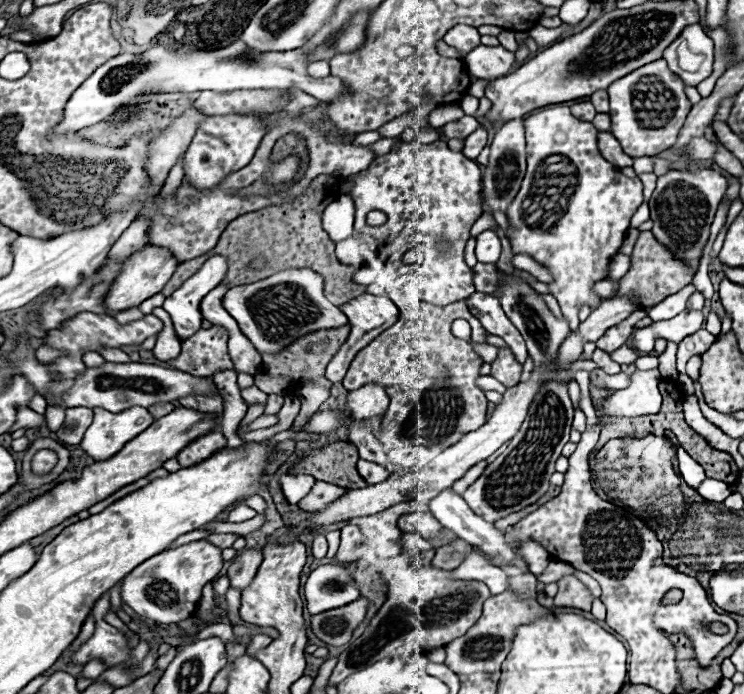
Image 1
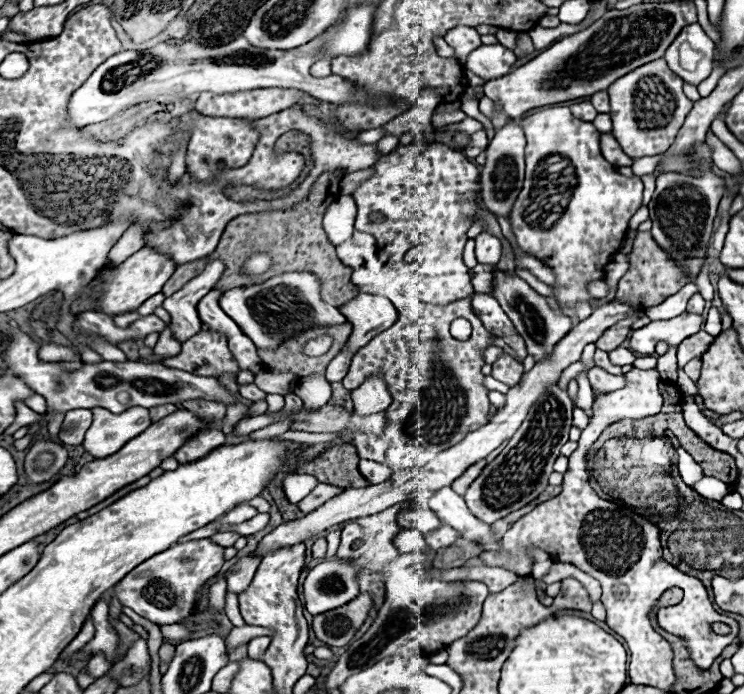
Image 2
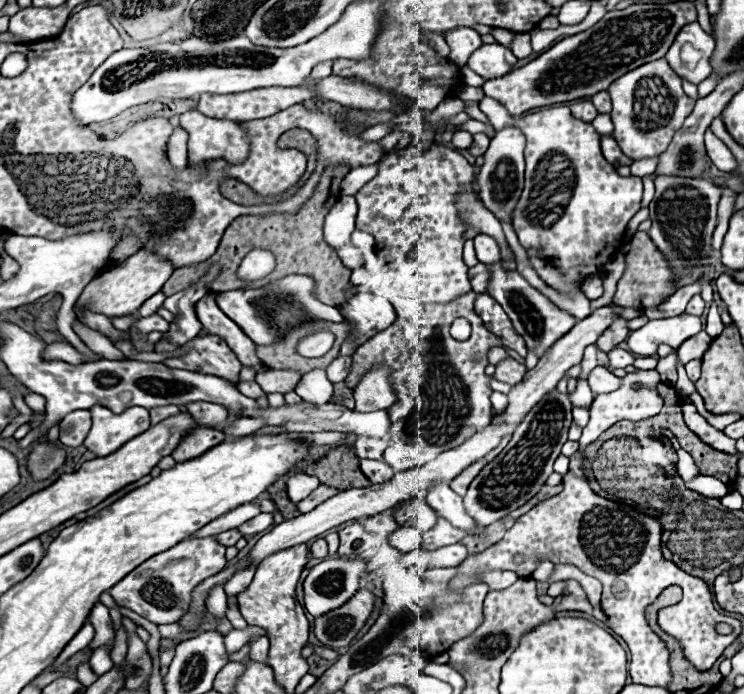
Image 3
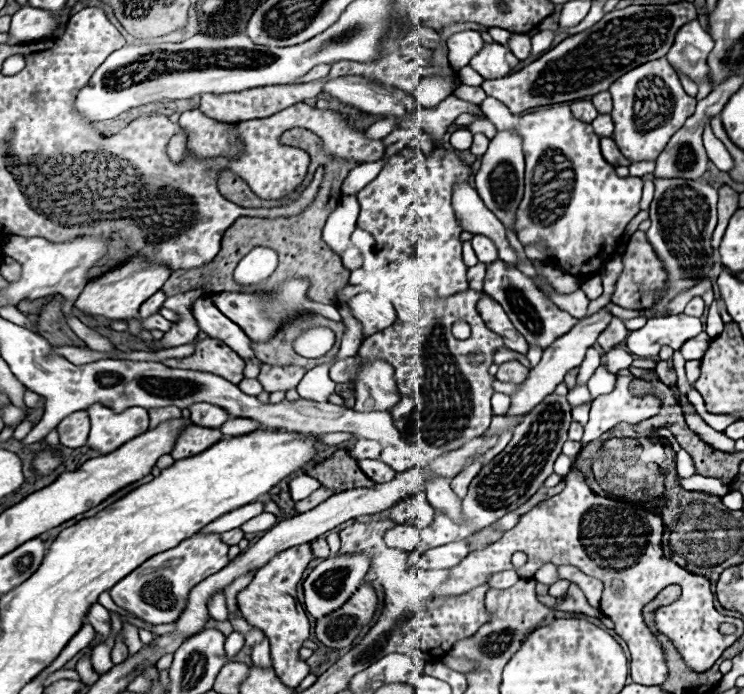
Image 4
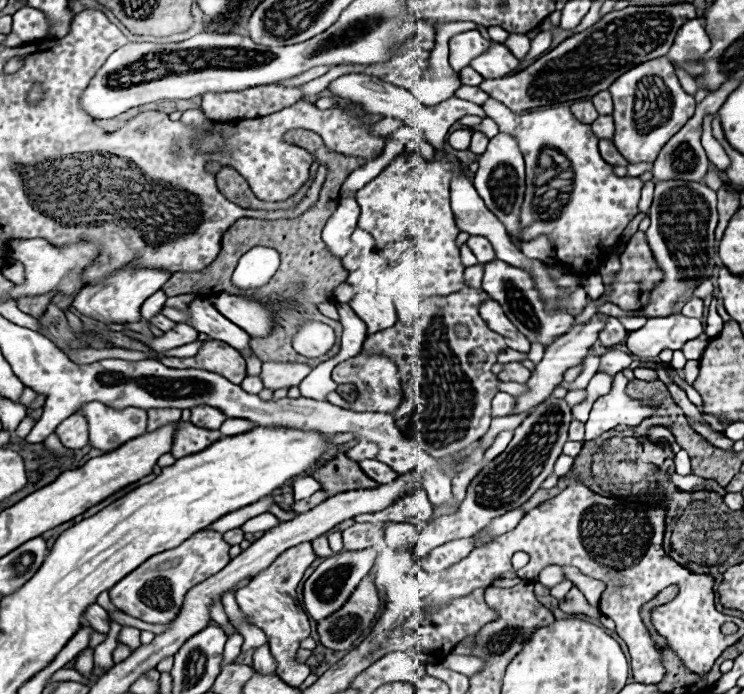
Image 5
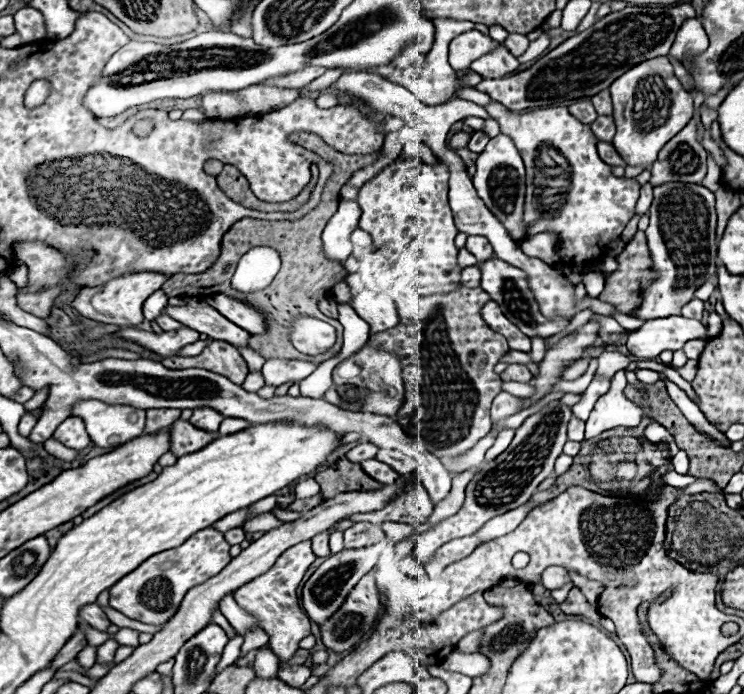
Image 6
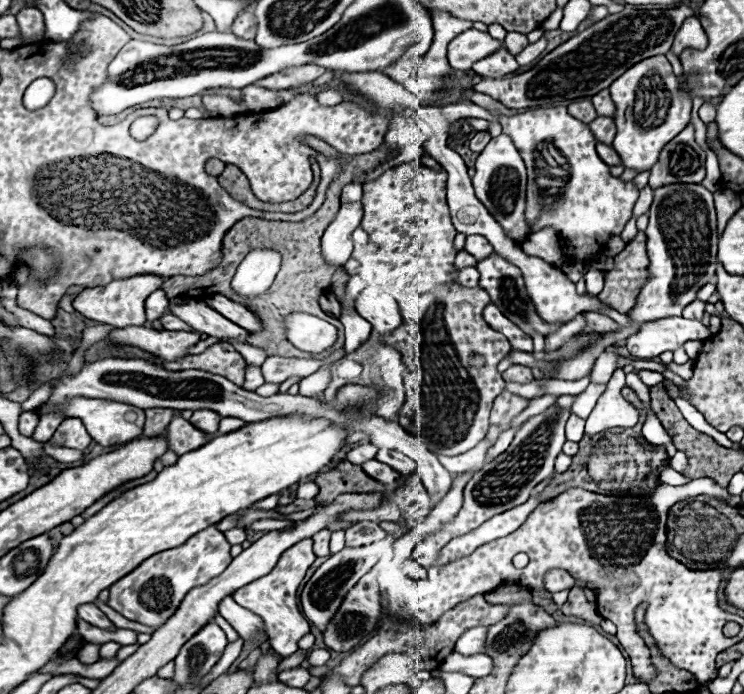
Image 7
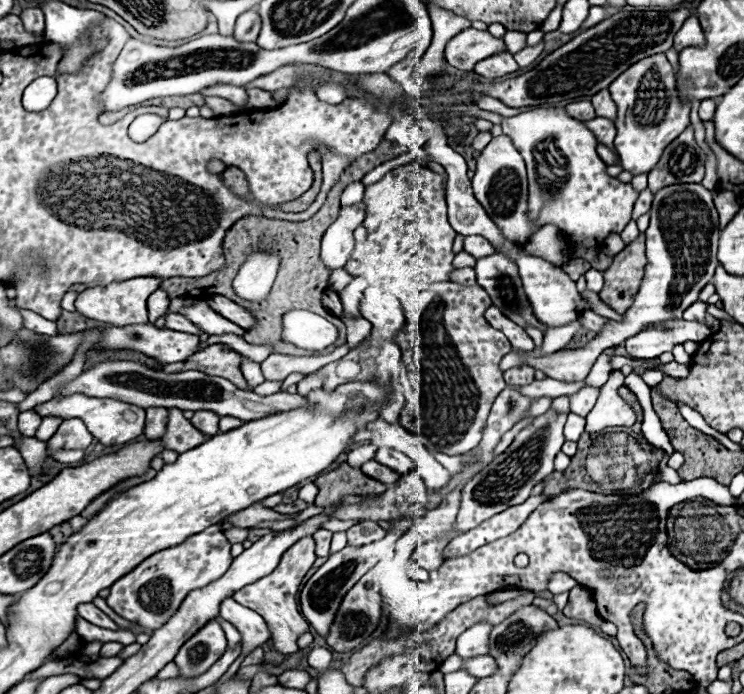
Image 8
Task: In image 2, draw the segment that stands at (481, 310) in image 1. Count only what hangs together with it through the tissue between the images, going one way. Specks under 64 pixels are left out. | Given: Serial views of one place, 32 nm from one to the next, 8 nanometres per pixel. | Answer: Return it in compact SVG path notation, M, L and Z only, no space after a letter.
M474 294L472 308L474 308L474 314L482 320L482 324L486 326L486 330L490 334L504 338L504 342L516 352L518 360L524 360L528 356L522 336L518 336L516 328L512 326L510 318L502 312L502 308L500 308L498 300L494 300L494 296L490 296L490 294Z

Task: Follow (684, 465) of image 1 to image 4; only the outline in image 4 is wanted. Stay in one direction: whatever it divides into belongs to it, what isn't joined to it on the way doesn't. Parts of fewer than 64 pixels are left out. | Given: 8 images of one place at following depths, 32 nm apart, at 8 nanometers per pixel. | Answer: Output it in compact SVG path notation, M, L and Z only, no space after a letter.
M678 450L676 468L678 468L678 476L680 476L680 478L690 478L690 476L696 474L694 462L692 462L692 458L690 458L690 454L688 454L686 450Z

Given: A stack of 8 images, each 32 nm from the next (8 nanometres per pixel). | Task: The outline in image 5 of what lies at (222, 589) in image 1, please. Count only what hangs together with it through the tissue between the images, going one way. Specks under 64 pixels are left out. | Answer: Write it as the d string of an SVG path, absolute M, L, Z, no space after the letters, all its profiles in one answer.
M222 598L220 600L214 600L214 604L210 606L210 616L214 622L218 624L228 624L228 616L224 612L224 606L222 606Z

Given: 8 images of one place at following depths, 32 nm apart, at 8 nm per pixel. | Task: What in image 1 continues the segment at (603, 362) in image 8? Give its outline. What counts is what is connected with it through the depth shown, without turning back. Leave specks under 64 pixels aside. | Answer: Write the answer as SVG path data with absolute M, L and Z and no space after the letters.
M630 342L624 344L622 348L618 348L618 350L612 354L612 360L616 360L618 364L630 364L630 362L634 362L634 360L638 360L638 358L640 358L640 354L634 352L634 348L630 348Z

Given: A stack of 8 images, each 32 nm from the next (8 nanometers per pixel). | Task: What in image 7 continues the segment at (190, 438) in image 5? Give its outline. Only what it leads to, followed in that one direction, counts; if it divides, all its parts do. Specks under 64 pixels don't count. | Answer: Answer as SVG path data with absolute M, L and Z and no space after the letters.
M176 414L166 430L166 438L168 438L168 448L176 454L182 452L192 452L194 448L200 448L202 444L206 444L206 440L212 440L216 434L206 434L198 428L194 428L188 420L184 420L180 414Z

